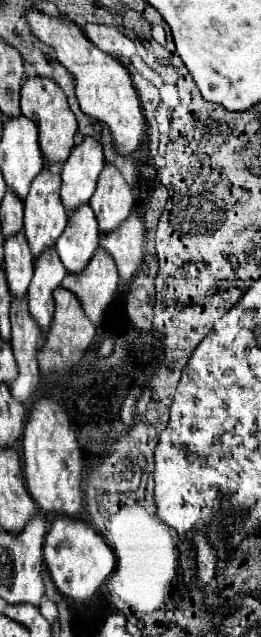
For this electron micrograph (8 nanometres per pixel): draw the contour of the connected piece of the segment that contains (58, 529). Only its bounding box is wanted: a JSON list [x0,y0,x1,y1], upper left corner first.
[44,517,116,601]

